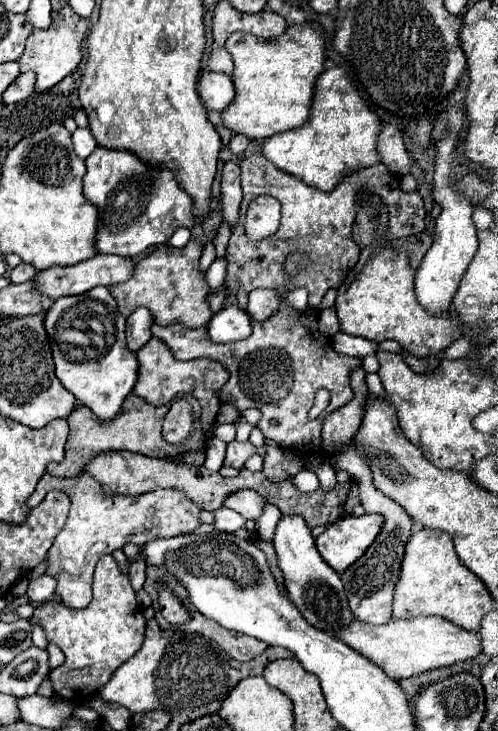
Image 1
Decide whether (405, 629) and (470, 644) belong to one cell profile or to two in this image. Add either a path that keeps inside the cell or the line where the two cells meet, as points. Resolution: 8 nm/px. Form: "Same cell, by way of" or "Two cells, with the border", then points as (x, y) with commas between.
Same cell, by way of (428, 644)

